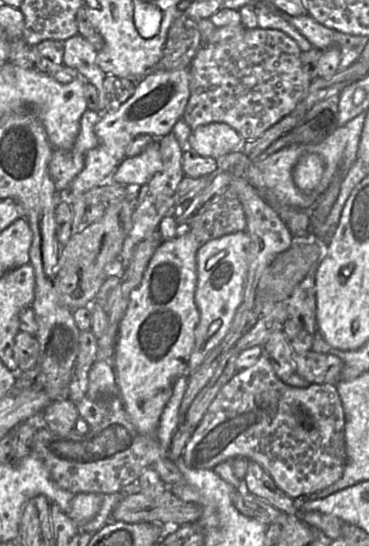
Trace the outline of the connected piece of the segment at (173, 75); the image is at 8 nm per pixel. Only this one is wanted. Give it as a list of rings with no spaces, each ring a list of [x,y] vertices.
[[[188,68],[171,71],[150,71],[136,83],[134,94],[117,110],[101,113],[94,131],[98,145],[85,155],[82,171],[69,187],[58,193],[59,200],[68,204],[73,213],[73,234],[85,225],[84,214],[87,209],[84,194],[107,179],[123,160],[128,144],[139,135],[161,138],[172,132],[185,111],[190,97],[190,74]]]

